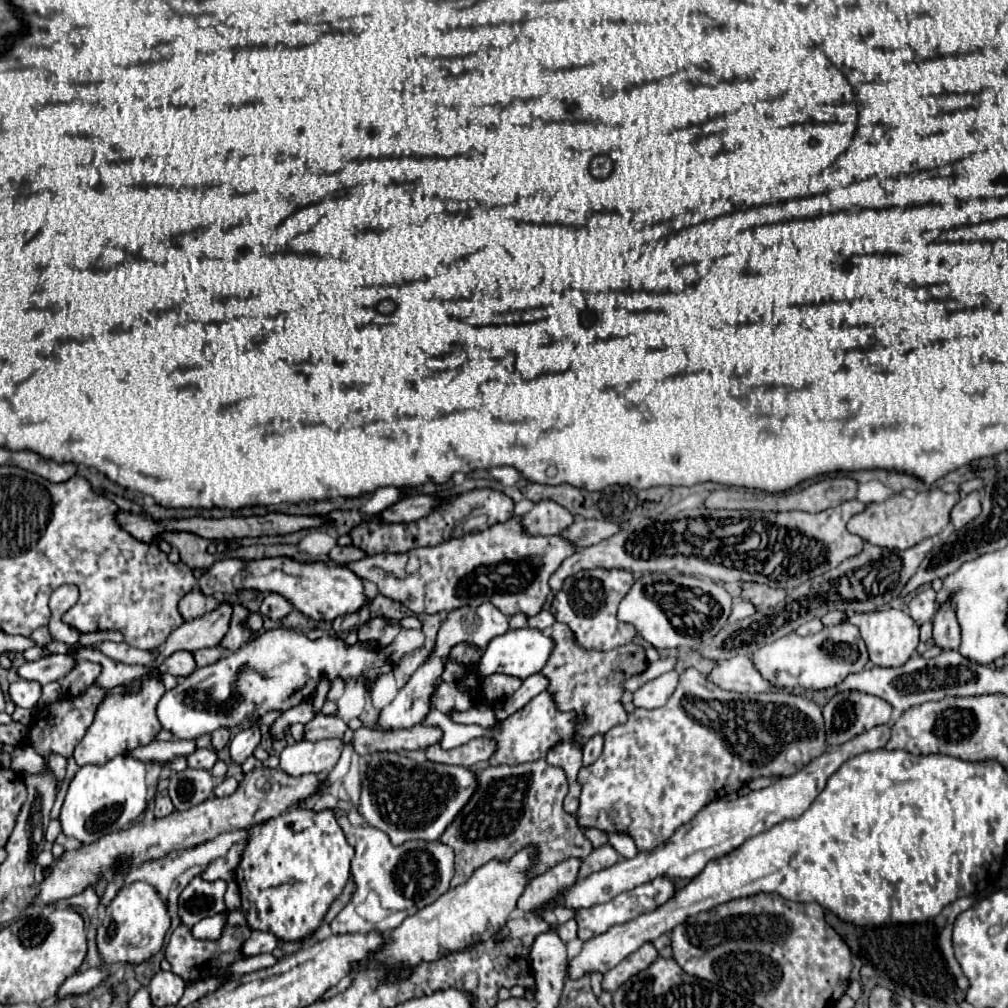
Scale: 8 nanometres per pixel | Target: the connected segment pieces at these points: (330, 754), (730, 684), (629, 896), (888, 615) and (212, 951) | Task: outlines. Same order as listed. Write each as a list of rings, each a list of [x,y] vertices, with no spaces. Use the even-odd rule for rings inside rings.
[[[339,739],[293,743],[281,751],[279,767],[289,775],[323,773],[323,771],[329,773],[339,761],[341,751],[343,743],[339,743]]]
[[[735,655],[731,659],[715,661],[715,667],[711,669],[709,679],[725,691],[737,691],[737,693],[775,691],[775,687],[769,681],[765,681],[759,675],[759,671],[755,671],[747,655]]]
[[[659,875],[655,877],[653,881],[649,883],[643,883],[631,891],[625,891],[617,897],[613,897],[611,901],[603,903],[603,905],[595,905],[595,907],[589,907],[589,909],[583,909],[583,911],[577,911],[575,915],[575,921],[577,921],[577,927],[579,927],[579,939],[591,939],[591,935],[601,935],[603,931],[607,931],[609,927],[613,925],[619,925],[619,923],[627,923],[643,913],[649,913],[649,911],[655,911],[657,907],[661,907],[663,903],[667,903],[671,897],[675,895],[675,885],[673,881],[667,877],[667,875]]]
[[[883,609],[873,613],[855,613],[849,617],[859,627],[863,641],[867,643],[869,659],[877,667],[899,667],[903,665],[919,645],[919,625],[901,609]]]
[[[179,925],[171,939],[169,939],[169,945],[167,945],[167,961],[171,963],[173,967],[173,973],[177,973],[179,977],[183,977],[183,981],[187,985],[191,983],[197,983],[201,979],[209,979],[217,973],[223,973],[227,965],[231,965],[233,961],[237,961],[241,955],[239,955],[239,943],[243,943],[243,939],[247,939],[247,935],[251,933],[249,927],[231,927],[227,925],[223,929],[223,935],[219,941],[201,941],[201,939],[195,939],[191,935],[191,929],[185,927],[185,925]]]

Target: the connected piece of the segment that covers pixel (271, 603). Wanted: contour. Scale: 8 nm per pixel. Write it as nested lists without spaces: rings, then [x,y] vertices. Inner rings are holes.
[[[267,593],[263,603],[261,603],[261,615],[269,617],[273,621],[281,621],[291,611],[293,611],[293,605],[287,599],[283,599],[281,595],[277,595],[277,593]]]

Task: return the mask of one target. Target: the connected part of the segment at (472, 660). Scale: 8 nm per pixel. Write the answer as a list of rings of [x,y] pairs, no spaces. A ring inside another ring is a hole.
[[[459,643],[451,649],[449,653],[449,661],[455,661],[455,663],[461,663],[461,665],[475,665],[481,657],[481,649],[479,647],[473,647],[471,643]]]

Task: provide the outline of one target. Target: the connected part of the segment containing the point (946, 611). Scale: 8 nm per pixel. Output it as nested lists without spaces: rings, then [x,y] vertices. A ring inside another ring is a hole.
[[[945,603],[933,617],[933,641],[941,649],[959,647],[959,623],[951,603]]]

